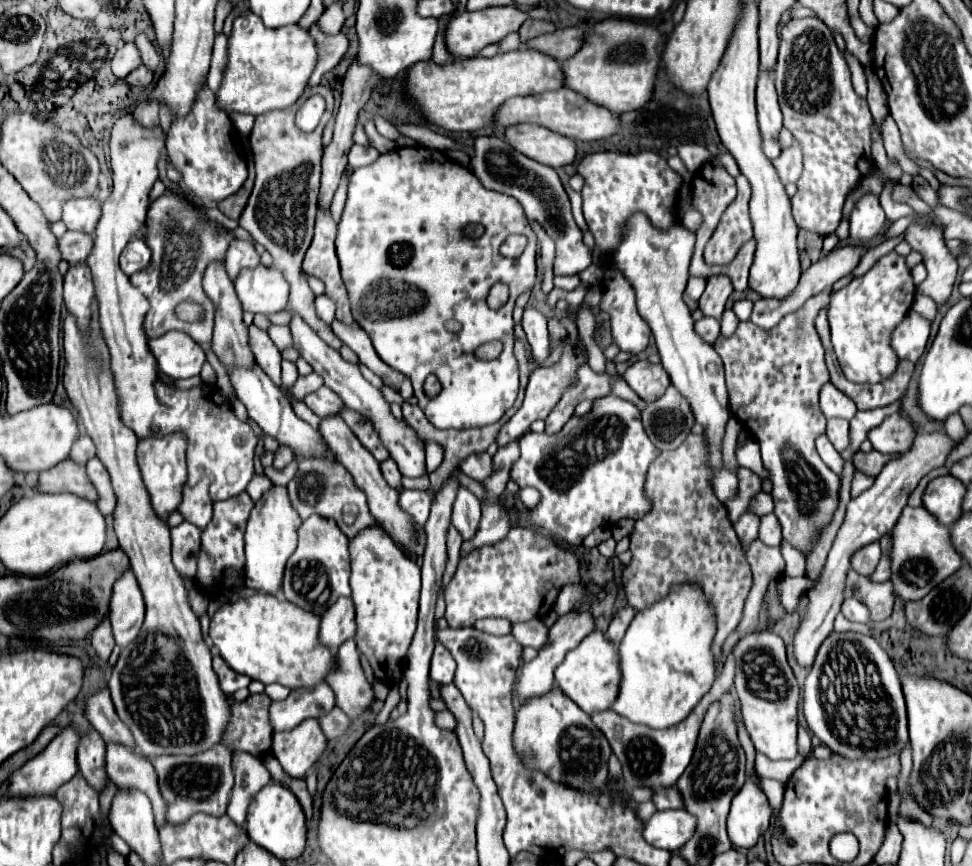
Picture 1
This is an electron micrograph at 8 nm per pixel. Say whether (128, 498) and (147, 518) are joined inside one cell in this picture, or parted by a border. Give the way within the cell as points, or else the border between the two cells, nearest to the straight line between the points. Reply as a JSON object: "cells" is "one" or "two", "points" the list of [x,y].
{"cells":"one","points":[[139,507]]}

